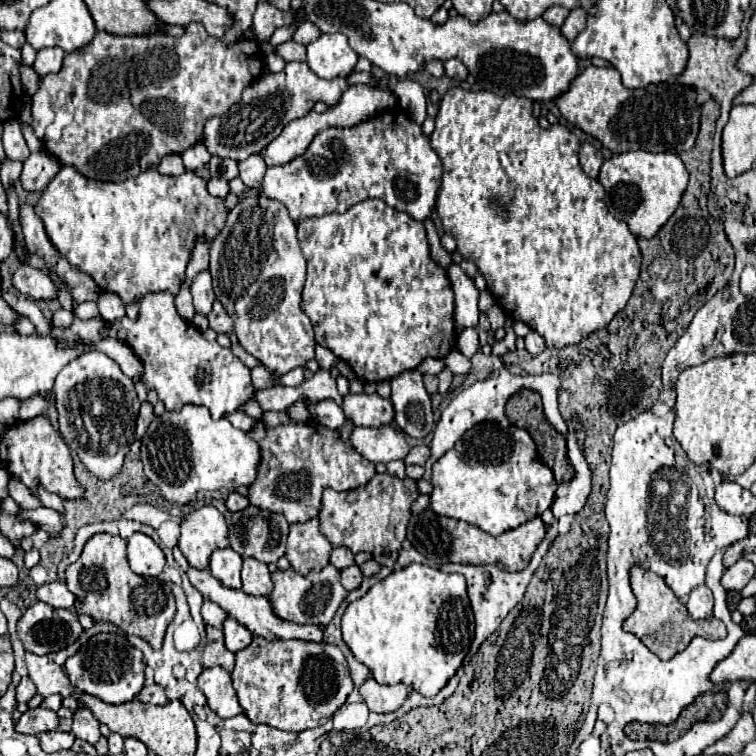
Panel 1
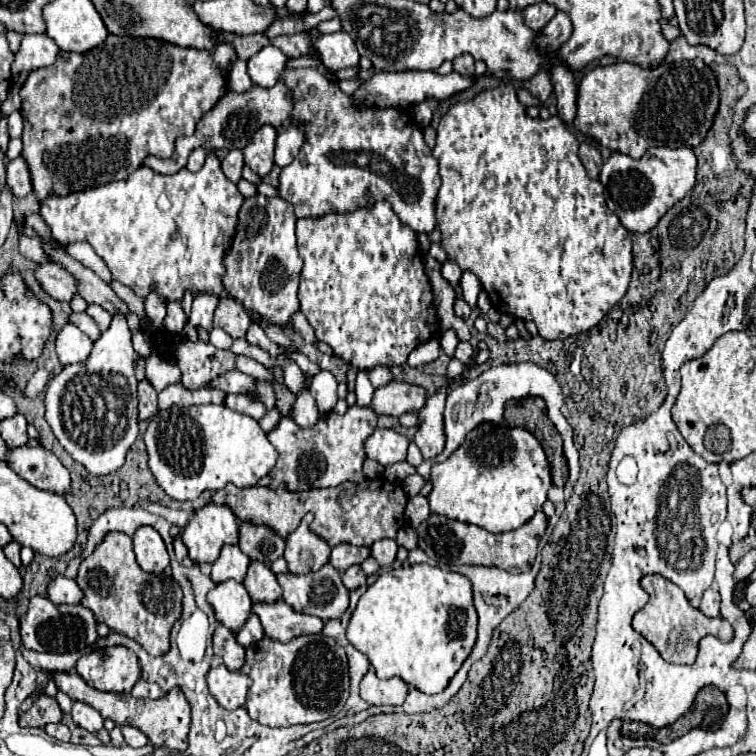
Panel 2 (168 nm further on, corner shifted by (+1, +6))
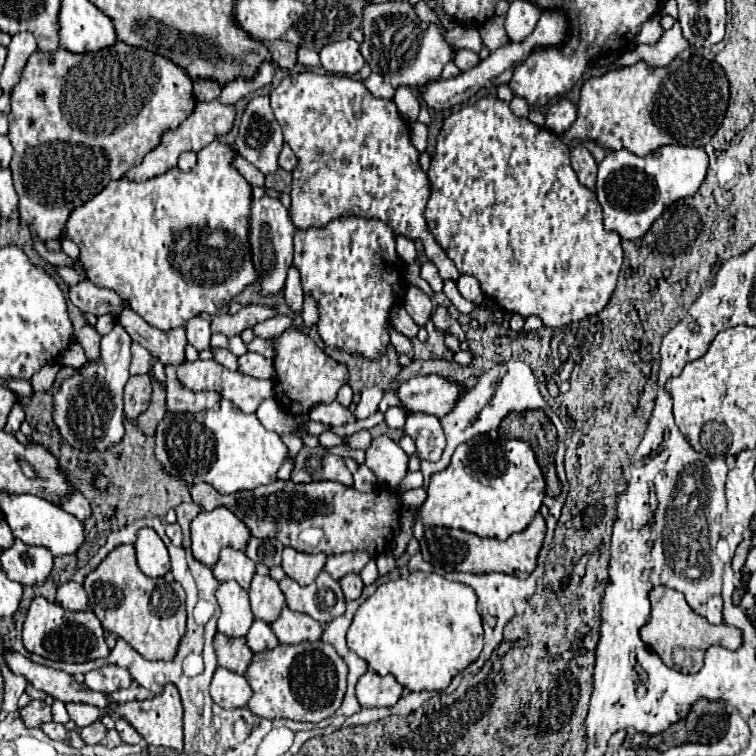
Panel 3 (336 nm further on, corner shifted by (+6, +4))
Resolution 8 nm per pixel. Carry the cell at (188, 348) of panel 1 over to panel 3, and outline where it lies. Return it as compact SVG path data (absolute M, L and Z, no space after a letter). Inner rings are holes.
M196 360L196 362L182 362L178 366L178 380L192 392L200 390L216 390L220 386L222 366L216 360Z

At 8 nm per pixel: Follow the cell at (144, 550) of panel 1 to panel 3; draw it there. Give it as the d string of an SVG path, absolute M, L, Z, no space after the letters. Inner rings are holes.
M140 528L138 538L136 538L136 558L138 558L138 568L150 576L158 578L164 576L170 570L170 558L164 542L152 528Z

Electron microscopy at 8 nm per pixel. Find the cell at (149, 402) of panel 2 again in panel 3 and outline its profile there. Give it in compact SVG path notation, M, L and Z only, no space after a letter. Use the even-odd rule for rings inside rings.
M150 374L132 376L124 388L124 412L128 420L136 420L150 404L152 382Z

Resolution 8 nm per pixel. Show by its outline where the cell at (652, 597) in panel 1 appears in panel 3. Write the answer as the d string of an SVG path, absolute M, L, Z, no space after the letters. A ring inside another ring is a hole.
M668 586L652 588L650 602L652 602L652 616L640 628L640 638L672 670L678 670L682 674L694 674L702 668L702 656L708 646L718 644L728 650L736 650L742 644L742 632L738 628L728 624L710 624L704 616L696 614L688 606L684 594L674 588Z

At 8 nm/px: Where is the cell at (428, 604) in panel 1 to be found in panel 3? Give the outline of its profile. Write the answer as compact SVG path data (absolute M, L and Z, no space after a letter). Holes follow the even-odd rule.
M420 570L410 572L406 578L400 576L398 580L382 582L376 592L356 610L346 640L348 648L366 660L376 674L394 674L396 682L412 692L444 690L452 678L482 652L482 622L476 608L476 592L466 584Z

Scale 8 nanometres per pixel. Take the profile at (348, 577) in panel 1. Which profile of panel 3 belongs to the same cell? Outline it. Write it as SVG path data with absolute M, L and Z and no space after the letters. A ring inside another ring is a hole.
M346 574L344 578L340 578L340 586L342 586L342 590L344 590L346 600L356 600L356 598L360 598L362 588L364 588L362 578L360 578L358 574Z

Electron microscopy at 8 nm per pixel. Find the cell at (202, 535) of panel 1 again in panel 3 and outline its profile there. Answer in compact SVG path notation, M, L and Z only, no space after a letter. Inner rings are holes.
M224 506L210 512L202 510L190 522L190 534L194 558L210 568L216 564L224 546L244 550L246 540L250 538L250 530Z

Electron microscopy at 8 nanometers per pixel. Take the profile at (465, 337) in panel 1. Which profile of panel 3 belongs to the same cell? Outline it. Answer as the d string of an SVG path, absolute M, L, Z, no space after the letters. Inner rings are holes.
M438 306L438 308L434 310L434 314L432 314L432 322L434 322L436 330L440 330L442 334L452 334L452 336L456 336L460 342L464 340L464 332L462 332L458 320L452 318L452 316L448 314L446 306Z

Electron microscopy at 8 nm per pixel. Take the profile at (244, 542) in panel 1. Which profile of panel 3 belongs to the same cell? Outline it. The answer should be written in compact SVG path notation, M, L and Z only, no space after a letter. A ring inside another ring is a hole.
M250 538L248 546L246 546L246 556L254 562L262 562L268 568L278 566L280 564L280 556L282 556L282 544L278 540L260 540L260 538Z

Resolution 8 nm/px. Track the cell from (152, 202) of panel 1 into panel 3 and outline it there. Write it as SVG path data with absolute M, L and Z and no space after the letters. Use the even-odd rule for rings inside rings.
M214 140L198 152L198 164L190 172L172 168L166 174L154 176L146 182L132 182L128 178L114 180L86 204L74 208L66 222L64 238L70 238L74 244L80 246L80 262L86 268L88 280L102 288L114 290L124 302L130 304L136 314L140 314L150 326L160 330L184 326L192 316L198 316L202 312L216 314L222 304L230 302L248 284L252 284L256 280L248 244L252 188L232 168L232 158L234 150ZM204 228L208 250L174 250L174 244L182 236ZM216 240L220 240L220 262L214 262Z

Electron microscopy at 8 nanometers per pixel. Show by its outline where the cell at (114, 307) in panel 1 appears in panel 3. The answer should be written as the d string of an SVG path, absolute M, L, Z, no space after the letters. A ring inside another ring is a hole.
M116 324L110 334L102 336L98 360L88 362L82 370L62 382L52 402L52 422L64 442L78 452L104 452L124 438L124 386L128 382L130 366L128 332Z

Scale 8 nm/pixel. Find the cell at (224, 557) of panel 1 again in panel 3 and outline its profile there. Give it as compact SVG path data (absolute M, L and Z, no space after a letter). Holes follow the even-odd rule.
M222 548L220 560L212 568L214 578L220 582L236 580L242 588L250 588L250 580L254 576L254 562L240 550L234 548Z

